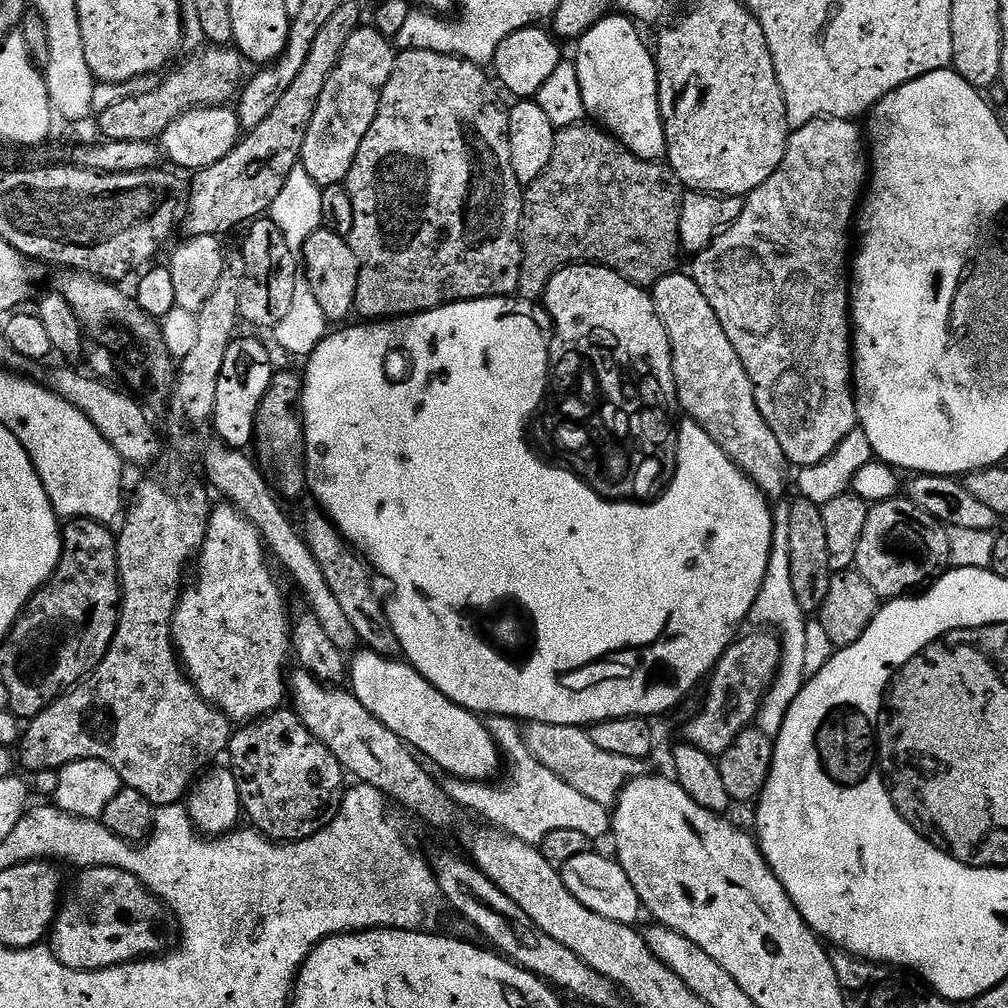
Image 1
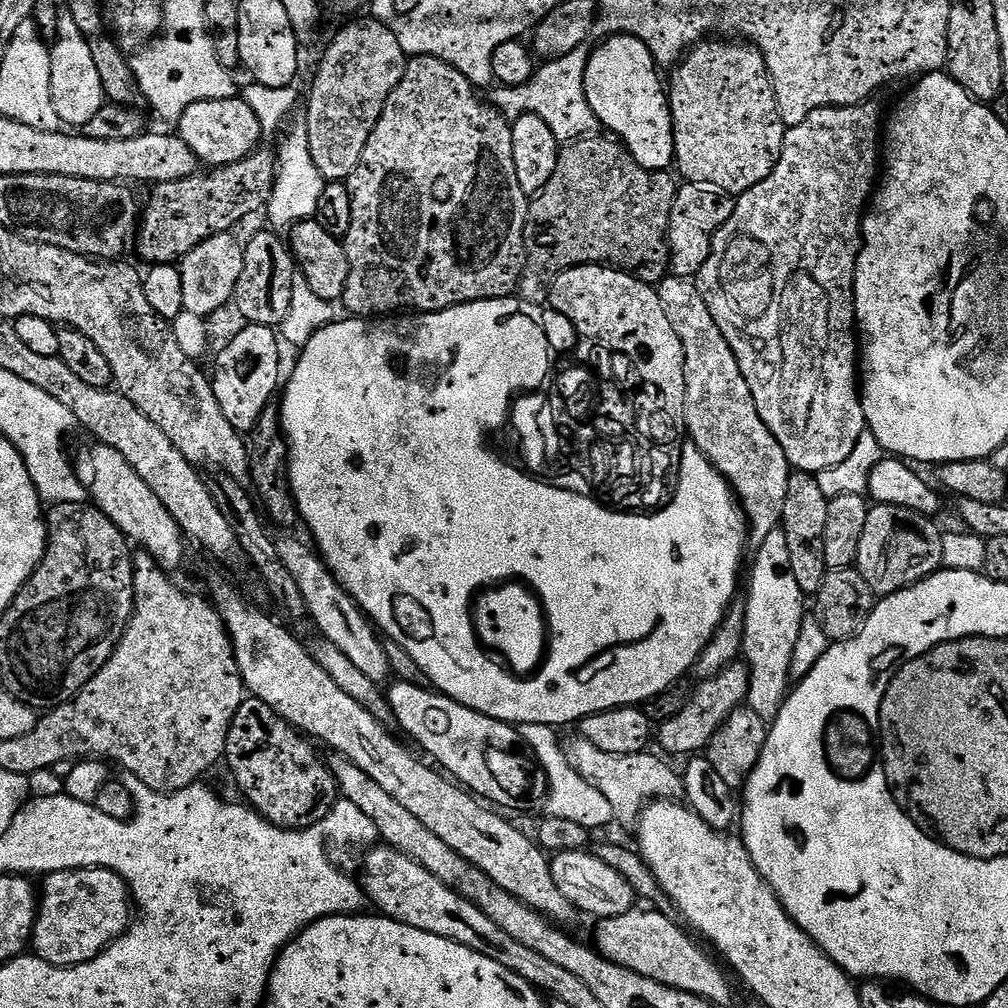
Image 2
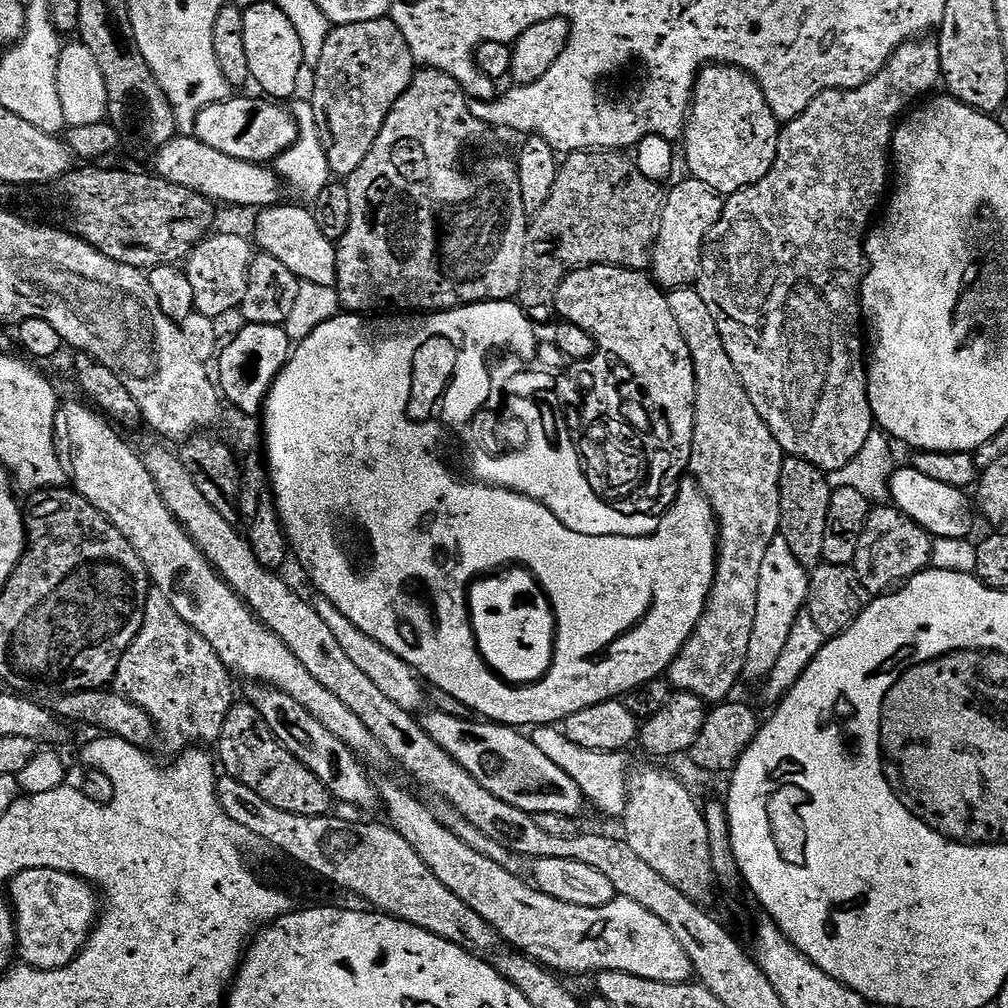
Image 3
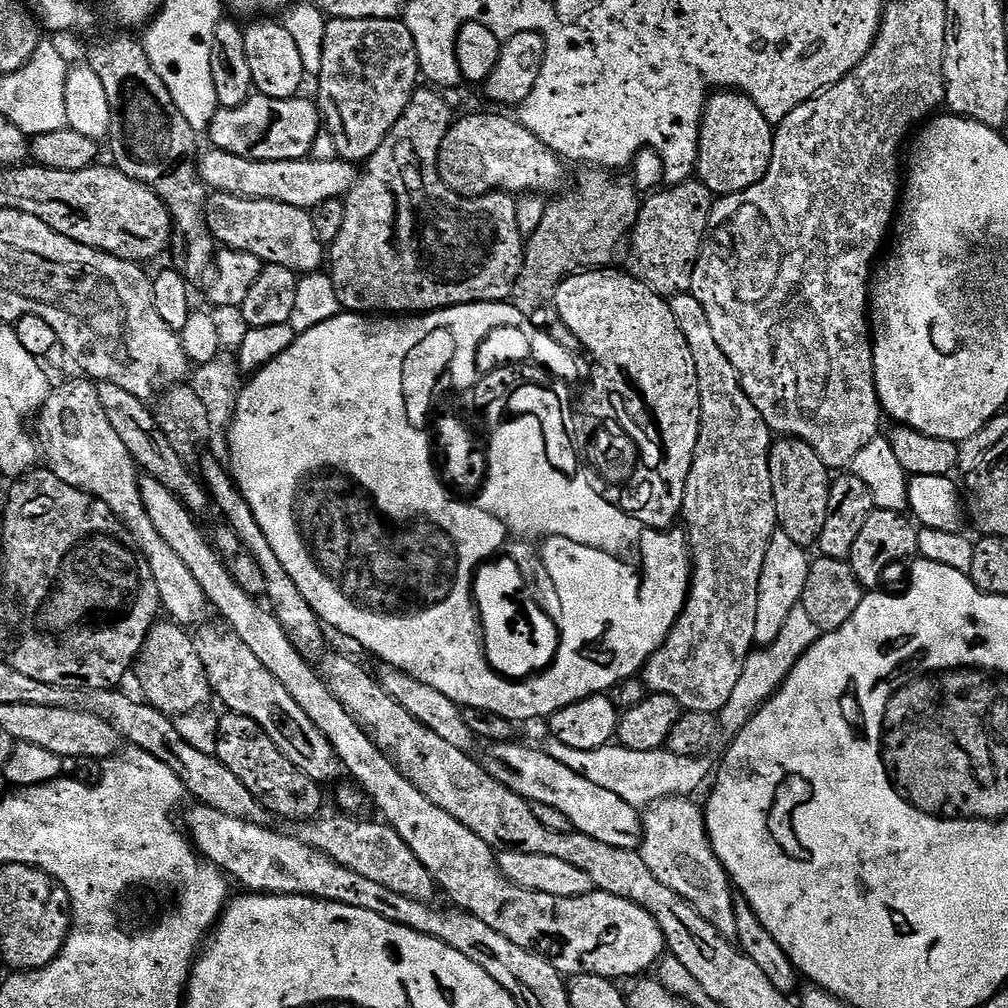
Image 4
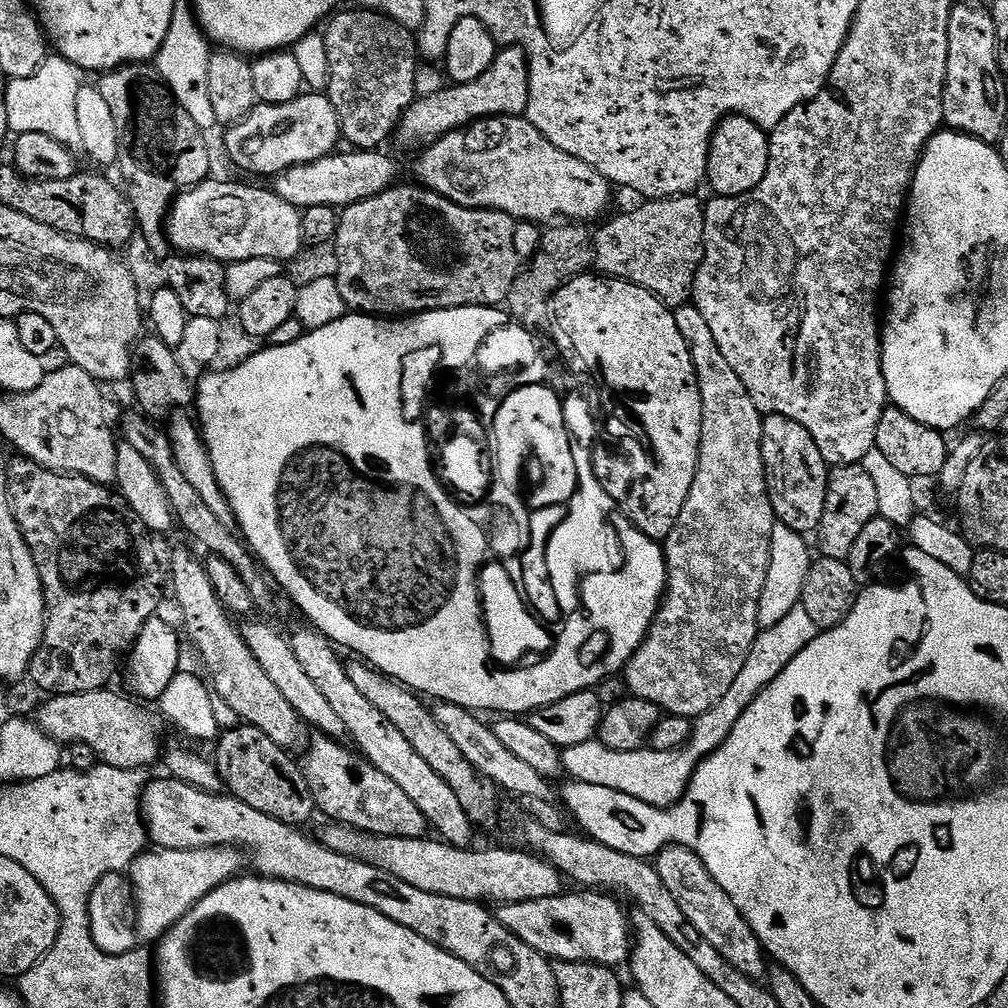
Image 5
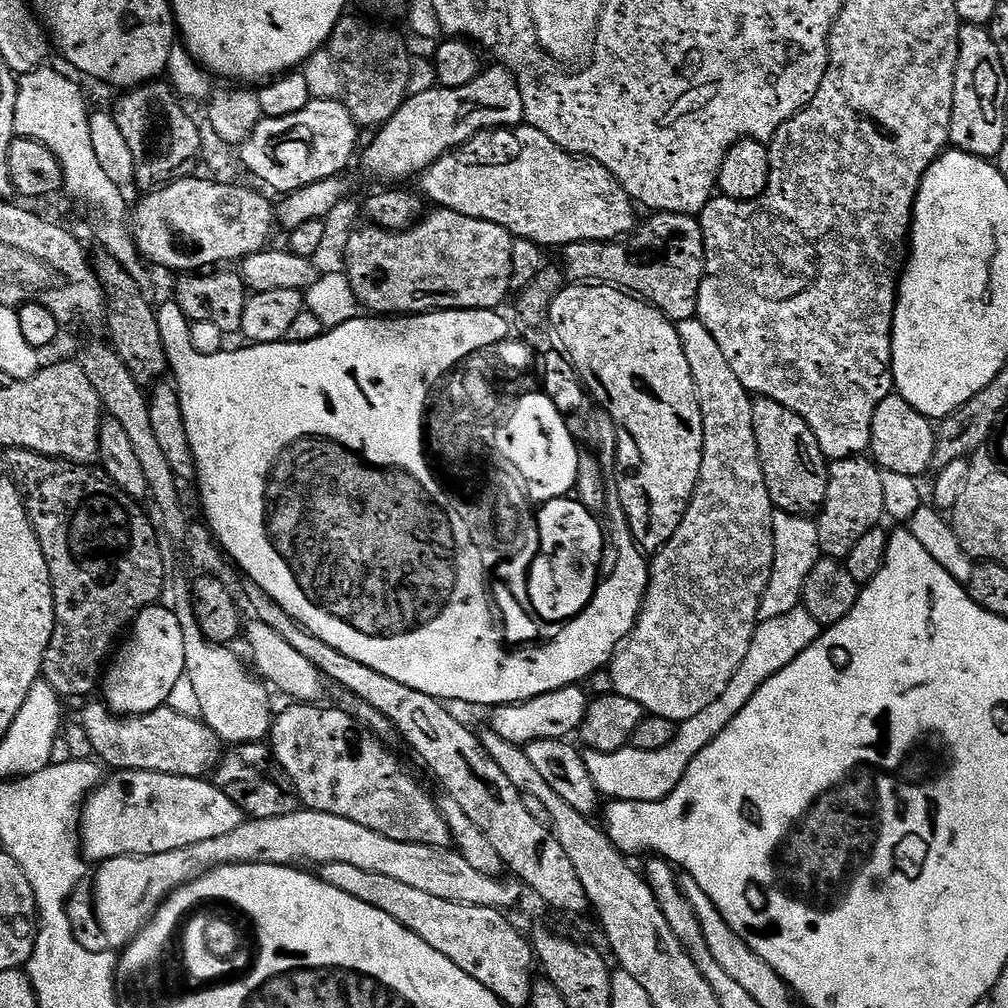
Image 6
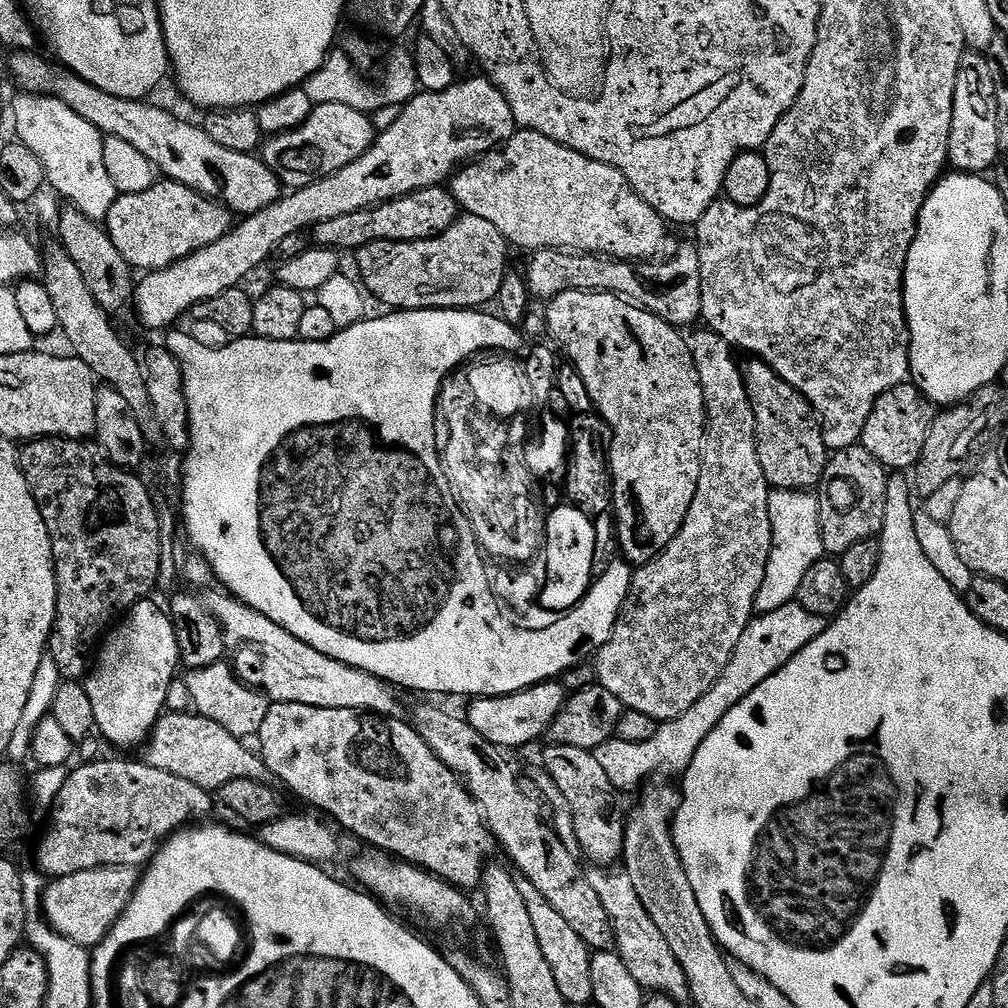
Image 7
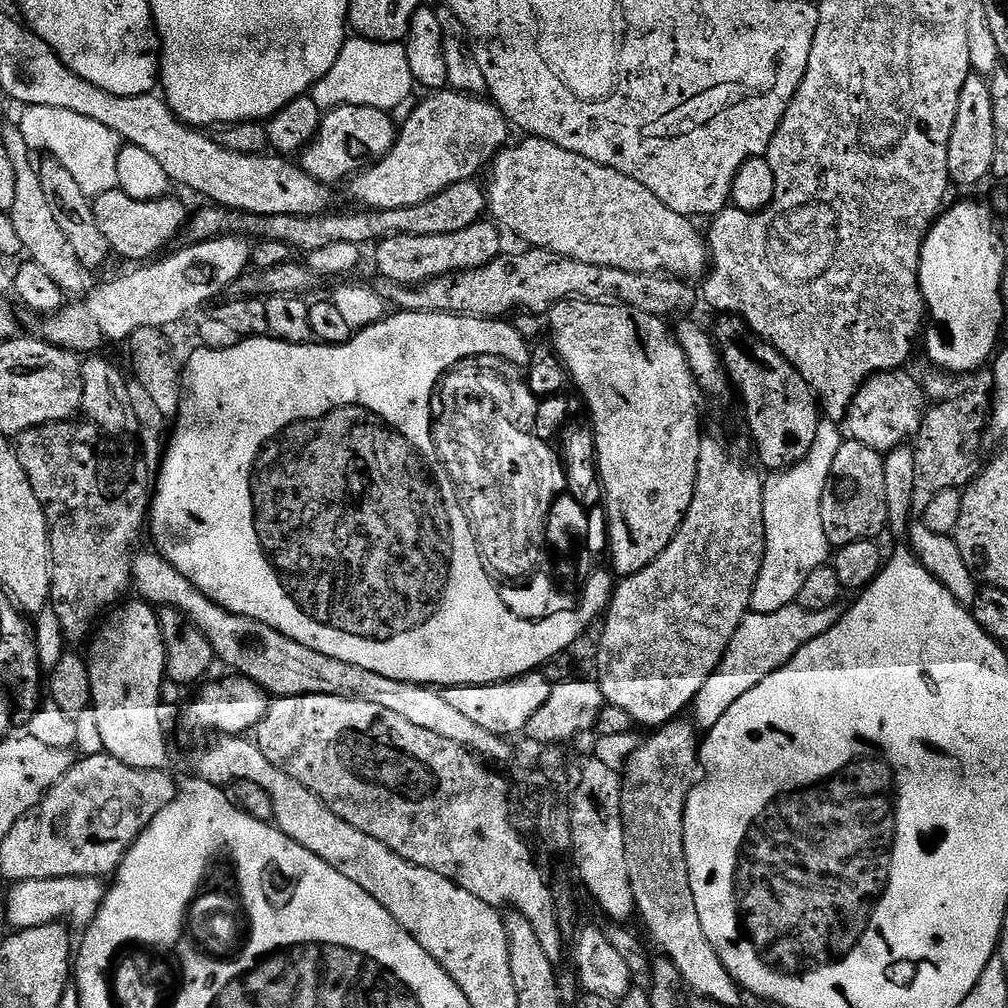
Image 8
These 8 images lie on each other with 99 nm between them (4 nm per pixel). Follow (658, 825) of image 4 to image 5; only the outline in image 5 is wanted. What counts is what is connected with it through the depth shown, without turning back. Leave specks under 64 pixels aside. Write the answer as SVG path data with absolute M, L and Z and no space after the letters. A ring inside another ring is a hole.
M673 844L670 848L663 848L654 863L666 890L674 894L674 902L682 906L689 924L706 938L706 942L710 942L710 946L714 946L714 950L718 950L718 954L722 954L722 958L726 958L726 962L730 962L730 966L734 966L734 970L757 982L763 981L768 975L770 960L760 945L760 939L754 930L750 930L730 896L714 881L702 860L689 848Z

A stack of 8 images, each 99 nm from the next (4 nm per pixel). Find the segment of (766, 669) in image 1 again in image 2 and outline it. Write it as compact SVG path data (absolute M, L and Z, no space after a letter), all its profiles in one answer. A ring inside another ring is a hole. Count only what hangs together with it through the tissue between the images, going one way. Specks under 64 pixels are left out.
M735 662L728 668L723 668L717 676L701 679L699 683L693 687L688 704L684 704L682 710L674 714L674 718L659 725L658 744L660 740L661 746L665 748L663 751L669 757L692 758L707 749L708 743L712 741L722 722L726 722L726 718L730 718L730 714L748 699L748 665Z

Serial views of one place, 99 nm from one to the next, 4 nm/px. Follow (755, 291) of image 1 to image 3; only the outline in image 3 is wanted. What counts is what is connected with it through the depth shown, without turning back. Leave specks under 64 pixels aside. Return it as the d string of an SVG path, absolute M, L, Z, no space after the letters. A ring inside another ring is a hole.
M932 38L907 40L888 59L886 66L882 66L882 70L878 70L878 74L874 74L874 78L870 78L870 82L866 82L861 88L835 88L829 92L818 94L818 98L814 98L814 102L810 102L810 106L806 106L806 110L802 110L802 114L798 114L798 118L787 121L780 129L778 154L774 158L774 166L766 174L766 178L762 178L756 184L750 185L749 188L744 188L741 192L736 192L733 196L725 199L724 212L718 218L716 225L708 231L708 239L704 241L704 257L700 263L700 275L696 277L694 287L702 298L702 302L706 302L706 307L710 310L710 318L714 318L714 322L718 326L722 346L726 346L726 354L730 358L730 362L734 362L734 370L738 374L750 402L754 402L754 410L758 410L758 414L764 419L766 426L772 431L778 446L784 453L788 456L797 456L818 466L825 474L841 470L842 466L846 466L862 449L874 429L872 407L868 401L866 340L865 337L864 340L860 337L860 324L862 328L860 284L864 280L866 271L864 241L890 188L890 149L896 125L917 101L927 97L933 91L931 88L935 84L939 85L942 80L939 43L935 39L928 39Z

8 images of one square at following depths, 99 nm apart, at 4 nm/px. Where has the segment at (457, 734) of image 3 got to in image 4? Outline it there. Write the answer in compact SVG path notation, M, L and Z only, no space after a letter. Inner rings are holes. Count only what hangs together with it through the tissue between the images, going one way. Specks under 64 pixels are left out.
M515 742L489 743L482 763L486 771L502 786L506 786L514 794L532 804L554 806L554 810L562 810L566 818L570 818L575 831L586 834L598 842L606 842L606 846L639 849L644 835L644 821L641 813L630 802L622 802L610 790L602 790L602 786L594 786L590 778L582 778L582 774L574 774L562 762L548 756L547 751L536 748L523 748Z

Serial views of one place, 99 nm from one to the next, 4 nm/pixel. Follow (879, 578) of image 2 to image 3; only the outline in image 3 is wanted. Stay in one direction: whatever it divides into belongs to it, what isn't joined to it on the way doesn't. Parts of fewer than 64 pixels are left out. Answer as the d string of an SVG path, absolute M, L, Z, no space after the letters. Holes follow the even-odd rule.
M873 507L858 542L854 565L862 586L866 586L869 594L884 594L893 586L925 571L931 565L933 541L934 537L922 525L899 512L896 507Z

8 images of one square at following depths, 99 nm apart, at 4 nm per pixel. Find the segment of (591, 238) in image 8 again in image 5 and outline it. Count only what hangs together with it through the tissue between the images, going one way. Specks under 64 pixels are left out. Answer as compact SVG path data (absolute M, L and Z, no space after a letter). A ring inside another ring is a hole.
M523 115L489 116L486 120L474 120L467 128L446 134L427 145L419 156L415 179L423 187L458 206L505 212L517 222L556 222L561 218L568 222L599 221L614 192L613 185L602 174L598 174L594 166L586 166L586 162L558 150L558 146L551 144ZM353 150L350 153L336 152L323 156L313 164L299 164L287 168L274 180L274 191L290 206L298 209L310 206L330 206L337 210L349 208L351 204L374 198L397 183L396 164L384 150Z

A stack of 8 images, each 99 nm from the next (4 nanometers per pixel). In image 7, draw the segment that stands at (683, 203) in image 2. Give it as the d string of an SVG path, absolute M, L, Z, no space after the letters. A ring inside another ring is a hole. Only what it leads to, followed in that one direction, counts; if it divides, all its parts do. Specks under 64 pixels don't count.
M695 243L682 245L676 256L661 264L614 260L599 254L577 254L558 248L541 248L531 256L526 281L537 301L550 302L558 294L567 292L614 292L681 330L691 329L691 324L702 317L702 270Z

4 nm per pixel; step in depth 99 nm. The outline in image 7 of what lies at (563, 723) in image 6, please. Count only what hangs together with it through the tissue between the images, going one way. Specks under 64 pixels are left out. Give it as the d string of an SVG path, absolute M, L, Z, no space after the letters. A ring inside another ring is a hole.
M547 680L545 684L535 684L521 692L509 696L481 696L473 699L469 706L468 723L501 750L508 748L524 748L536 739L543 737L548 727L558 718L564 709L566 693L563 683L556 680Z

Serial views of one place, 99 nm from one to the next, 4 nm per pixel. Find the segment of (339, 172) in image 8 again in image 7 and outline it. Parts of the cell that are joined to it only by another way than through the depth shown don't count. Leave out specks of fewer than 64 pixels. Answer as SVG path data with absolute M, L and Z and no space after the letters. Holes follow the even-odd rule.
M317 104L302 126L263 141L263 162L270 166L285 189L305 188L342 170L342 166L350 166L350 162L362 158L362 154L370 150L378 132L368 120L371 120L369 113L350 110L350 106Z

